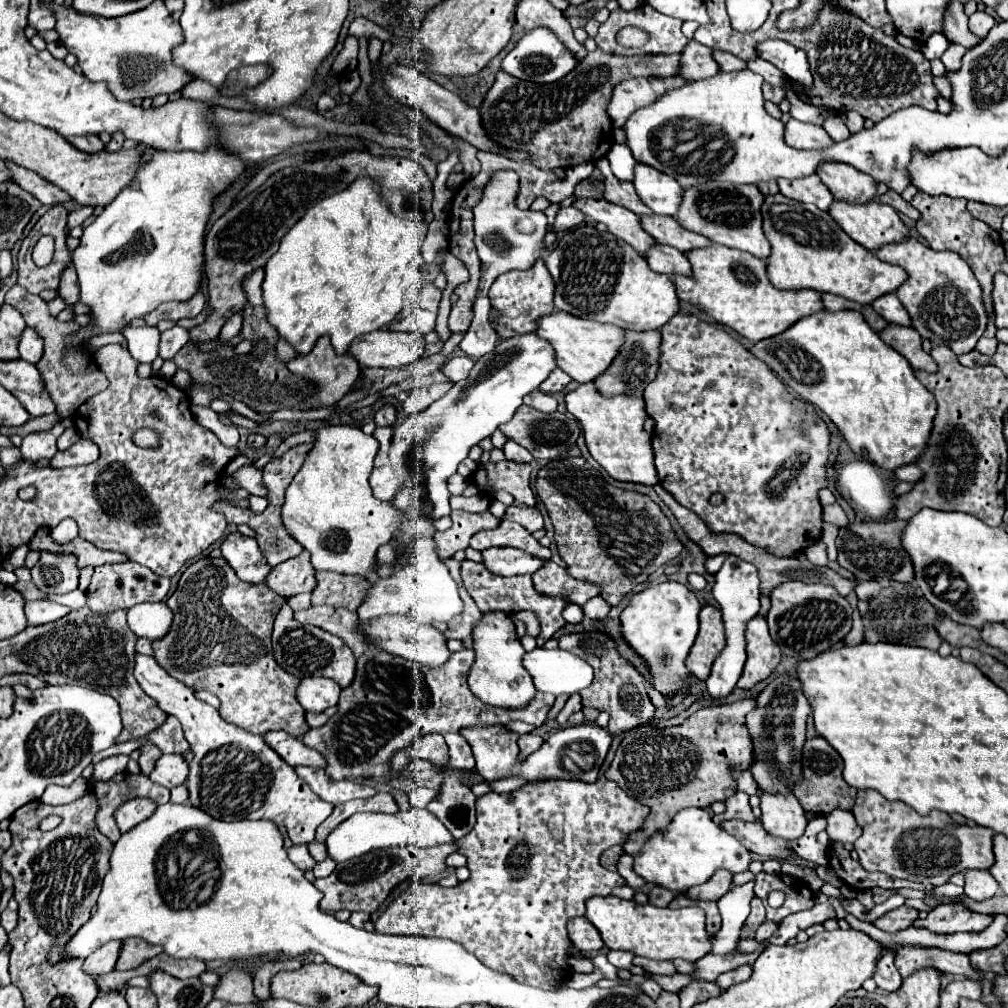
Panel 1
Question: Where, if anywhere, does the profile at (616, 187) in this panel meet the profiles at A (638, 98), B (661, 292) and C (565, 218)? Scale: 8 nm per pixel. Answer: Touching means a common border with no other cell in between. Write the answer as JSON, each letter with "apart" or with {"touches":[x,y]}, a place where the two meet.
{"A":"apart","B":"apart","C":"apart"}

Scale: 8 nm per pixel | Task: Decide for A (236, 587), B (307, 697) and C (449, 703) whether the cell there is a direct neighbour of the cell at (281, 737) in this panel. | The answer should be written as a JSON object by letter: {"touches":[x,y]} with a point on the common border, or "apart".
{"A":{"touches":[282,730]},"B":"apart","C":{"touches":[315,749]}}

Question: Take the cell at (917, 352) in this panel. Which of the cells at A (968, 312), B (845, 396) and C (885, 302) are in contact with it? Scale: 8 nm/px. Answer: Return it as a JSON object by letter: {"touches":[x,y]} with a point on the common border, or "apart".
{"A":{"touches":[916,330]},"B":{"touches":[896,350]},"C":{"touches":[899,324]}}

